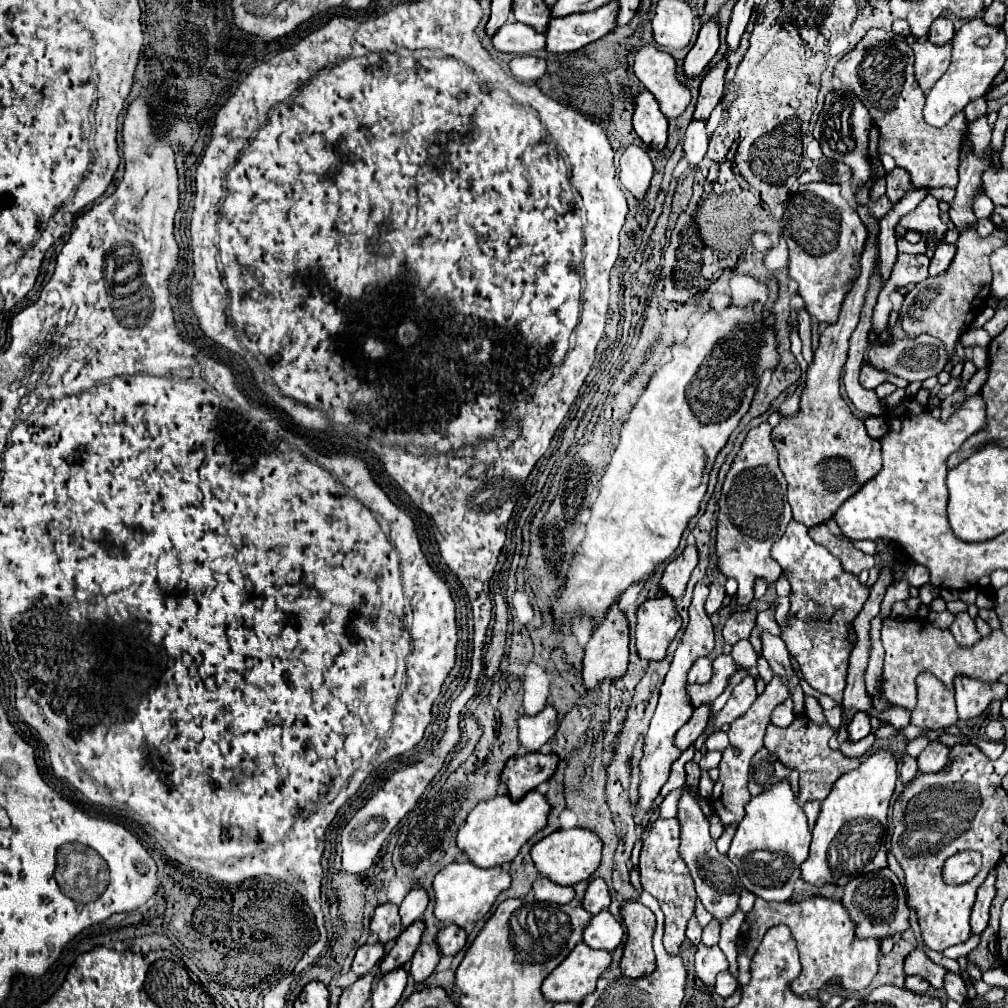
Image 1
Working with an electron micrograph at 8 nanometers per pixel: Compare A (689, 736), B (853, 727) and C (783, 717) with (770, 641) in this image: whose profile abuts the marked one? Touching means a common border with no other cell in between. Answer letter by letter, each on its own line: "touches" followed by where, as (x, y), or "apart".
A: apart
B: apart
C: touches (792, 707)

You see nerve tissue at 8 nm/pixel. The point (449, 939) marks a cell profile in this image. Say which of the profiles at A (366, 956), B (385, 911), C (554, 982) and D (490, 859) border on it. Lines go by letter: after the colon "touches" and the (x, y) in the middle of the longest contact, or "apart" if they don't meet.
A: apart
B: apart
C: apart
D: apart

